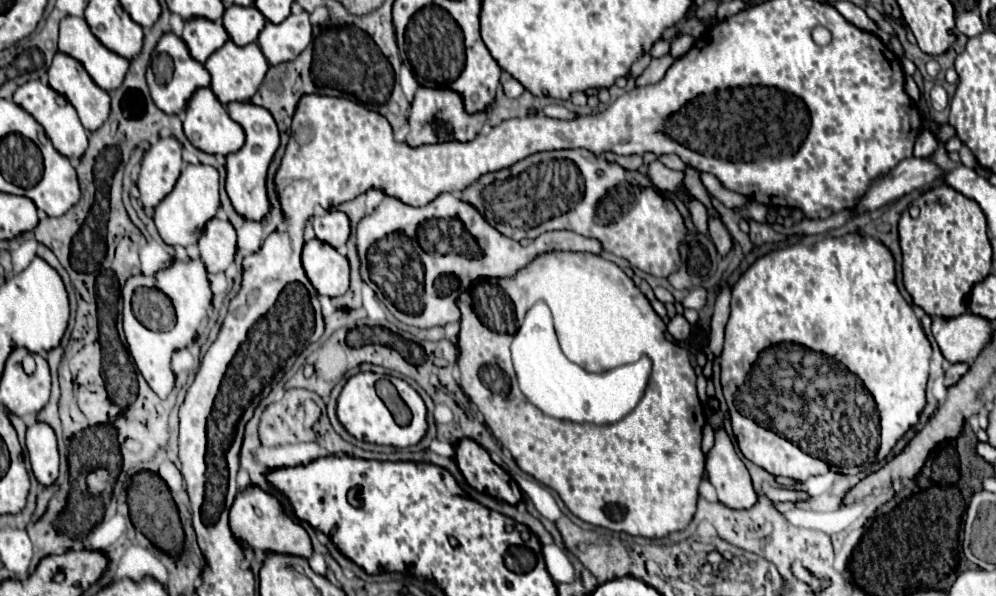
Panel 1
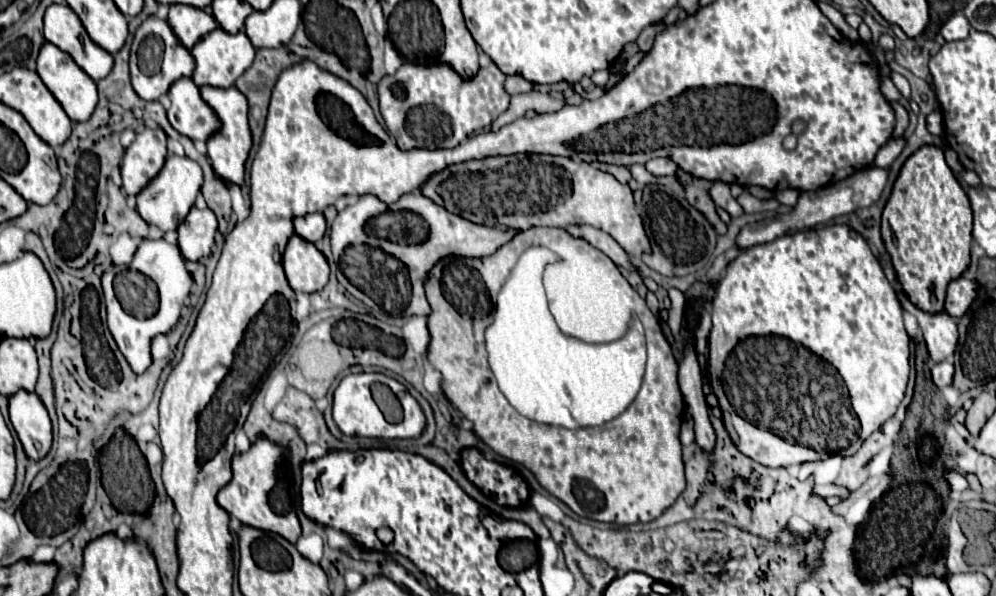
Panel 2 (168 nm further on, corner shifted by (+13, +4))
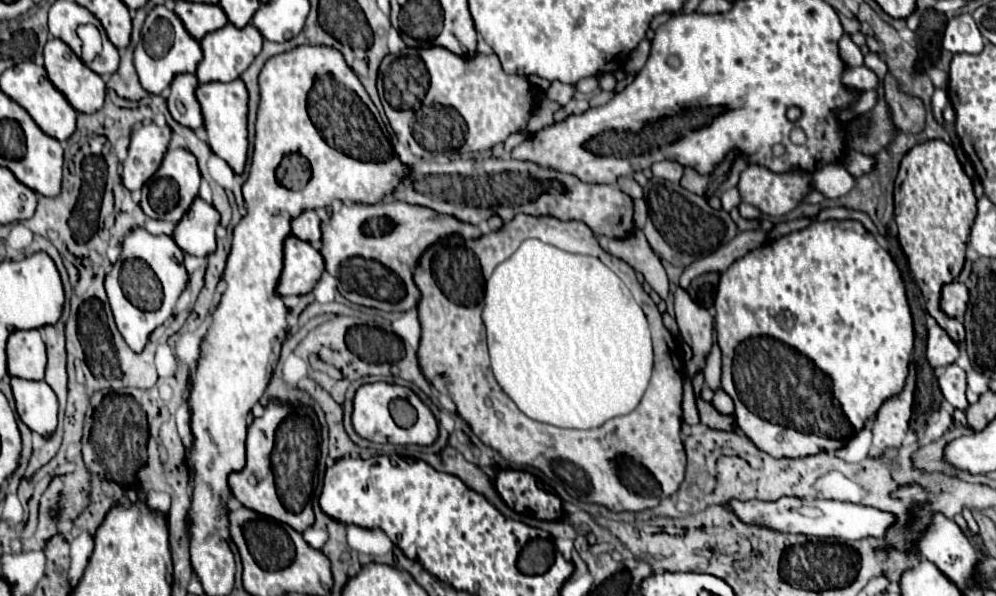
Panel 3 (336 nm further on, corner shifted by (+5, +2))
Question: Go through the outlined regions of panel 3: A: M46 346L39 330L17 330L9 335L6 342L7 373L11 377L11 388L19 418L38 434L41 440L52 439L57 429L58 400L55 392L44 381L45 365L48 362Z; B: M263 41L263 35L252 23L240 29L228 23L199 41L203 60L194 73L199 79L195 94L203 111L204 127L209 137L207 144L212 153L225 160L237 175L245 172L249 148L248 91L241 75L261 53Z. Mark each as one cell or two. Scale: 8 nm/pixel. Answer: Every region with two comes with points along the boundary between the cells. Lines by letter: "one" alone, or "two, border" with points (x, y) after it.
A: two, border (11, 377), (27, 379), (43, 381)
B: two, border (240, 78), (237, 77), (234, 80), (225, 82), (208, 81), (199, 83)

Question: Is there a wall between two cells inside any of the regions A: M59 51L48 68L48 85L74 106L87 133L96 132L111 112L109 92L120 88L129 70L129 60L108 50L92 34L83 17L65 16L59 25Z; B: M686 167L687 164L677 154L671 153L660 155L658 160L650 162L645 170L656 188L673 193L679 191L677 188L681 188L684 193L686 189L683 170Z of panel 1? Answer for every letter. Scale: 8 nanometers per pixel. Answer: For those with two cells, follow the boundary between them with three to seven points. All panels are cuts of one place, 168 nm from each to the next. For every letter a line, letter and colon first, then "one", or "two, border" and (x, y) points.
A: two, border (58, 51), (71, 55), (83, 67), (89, 77), (108, 93)
B: two, border (658, 160), (672, 169), (682, 171)

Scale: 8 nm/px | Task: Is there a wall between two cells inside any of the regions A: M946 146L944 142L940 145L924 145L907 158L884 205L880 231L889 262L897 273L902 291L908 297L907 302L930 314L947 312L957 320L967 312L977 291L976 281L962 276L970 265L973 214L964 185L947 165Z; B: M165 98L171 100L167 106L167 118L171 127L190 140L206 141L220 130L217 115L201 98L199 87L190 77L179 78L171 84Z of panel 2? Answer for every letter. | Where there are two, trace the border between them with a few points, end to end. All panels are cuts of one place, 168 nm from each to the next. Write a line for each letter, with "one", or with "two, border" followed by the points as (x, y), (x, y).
A: two, border (961, 276), (954, 278), (945, 288), (944, 311)
B: one

